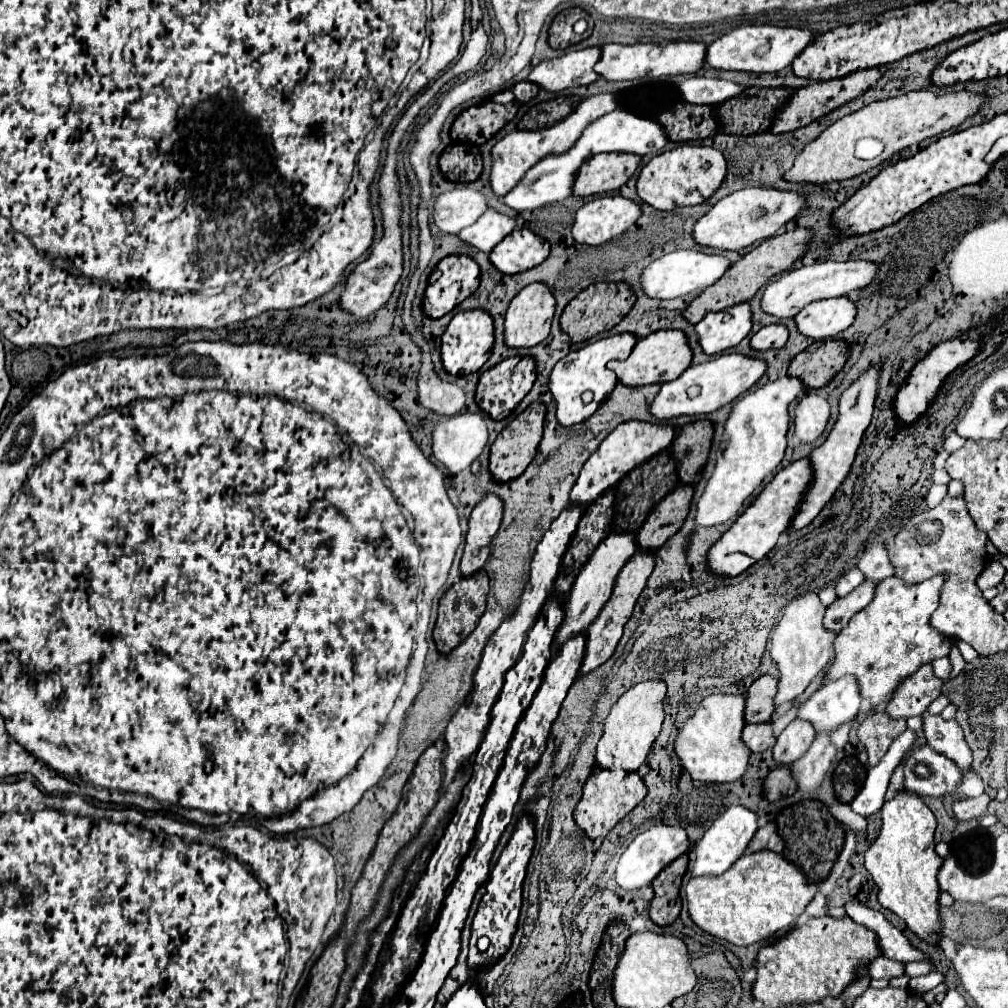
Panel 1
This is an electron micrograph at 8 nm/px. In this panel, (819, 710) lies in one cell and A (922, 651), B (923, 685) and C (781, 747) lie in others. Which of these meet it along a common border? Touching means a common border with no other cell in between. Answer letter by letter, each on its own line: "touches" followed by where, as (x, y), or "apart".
A: touches (851, 675)
B: apart
C: touches (808, 721)

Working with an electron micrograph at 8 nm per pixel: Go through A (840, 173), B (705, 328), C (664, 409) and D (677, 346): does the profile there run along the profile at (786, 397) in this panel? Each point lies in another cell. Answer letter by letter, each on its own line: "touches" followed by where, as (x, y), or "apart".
A: apart
B: apart
C: touches (742, 394)
D: apart

